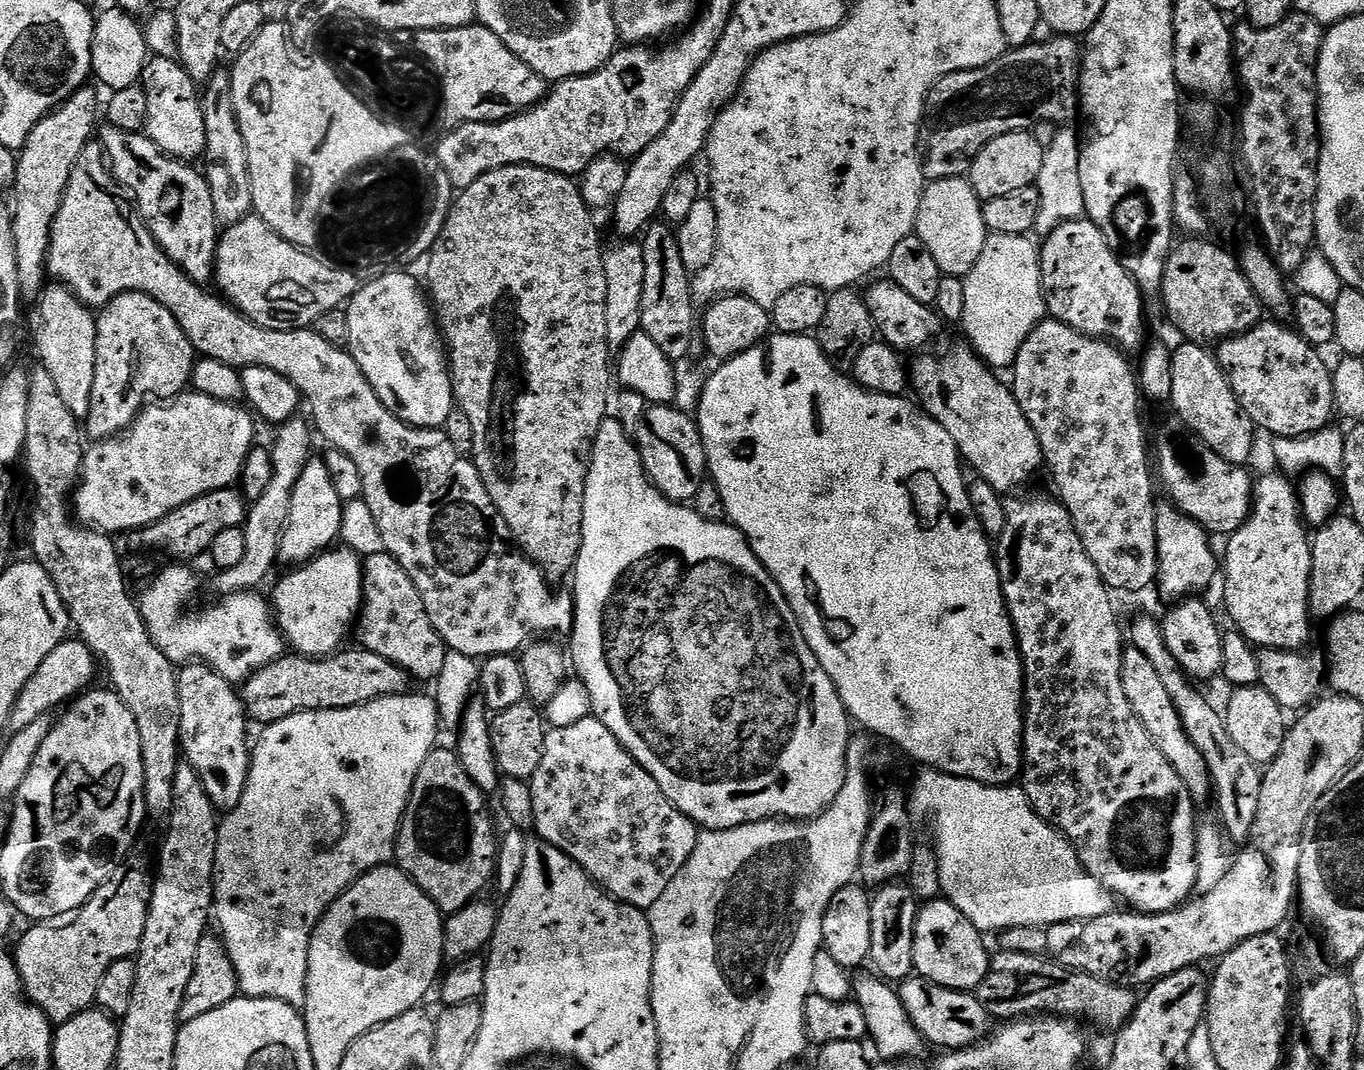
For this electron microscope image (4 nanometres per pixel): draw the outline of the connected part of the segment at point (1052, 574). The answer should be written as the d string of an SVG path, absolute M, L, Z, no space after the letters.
M1022 494L1013 495L1004 501L1006 530L1002 530L1002 534L995 541L994 555L1000 575L1004 604L1008 608L1008 617L1012 619L1012 629L1016 635L1016 645L1024 667L1024 763L1022 765L1024 793L1030 806L1038 814L1038 818L1042 818L1052 828L1057 828L1075 846L1084 869L1105 890L1112 893L1113 897L1120 899L1121 896L1128 903L1125 905L1129 909L1143 912L1149 916L1157 916L1163 912L1175 912L1193 895L1196 888L1197 805L1192 799L1190 790L1186 790L1182 778L1178 778L1174 766L1170 766L1170 762L1166 762L1162 750L1158 750L1158 746L1154 746L1150 734L1146 734L1142 722L1138 722L1138 714L1134 714L1130 702L1126 702L1126 690L1122 690L1122 654L1126 647L1126 640L1125 637L1124 640L1120 637L1116 608L1112 605L1113 593L1098 574L1098 566L1094 566L1094 562L1090 562L1090 554L1086 554L1086 550L1082 546L1082 538L1070 518L1070 514L1055 495L1020 495Z

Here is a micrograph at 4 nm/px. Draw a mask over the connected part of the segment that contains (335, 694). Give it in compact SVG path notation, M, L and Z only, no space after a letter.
M359 646L344 651L337 650L330 656L319 658L283 654L262 666L239 689L245 713L260 726L267 726L295 712L349 708L386 696L402 696L409 691L408 673L390 662L390 658L382 658L382 654L374 654Z

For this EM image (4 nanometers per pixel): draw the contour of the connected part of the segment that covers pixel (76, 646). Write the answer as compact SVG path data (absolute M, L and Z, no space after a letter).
M65 638L58 646L54 646L54 650L50 650L50 654L46 654L42 666L38 666L30 682L22 686L22 694L18 694L18 702L14 702L14 710L8 719L7 731L14 733L26 730L30 722L34 722L40 716L48 716L51 708L59 709L67 705L74 697L93 685L91 682L96 676L96 668L98 669L97 658L83 640Z

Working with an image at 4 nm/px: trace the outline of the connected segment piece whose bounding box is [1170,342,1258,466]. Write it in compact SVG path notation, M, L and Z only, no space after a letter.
M1191 342L1175 345L1172 353L1174 390L1170 408L1176 411L1175 415L1191 430L1193 437L1214 450L1214 454L1226 458L1226 462L1244 466L1252 456L1258 429L1246 414L1246 410L1242 410L1222 366L1208 350L1205 345Z

